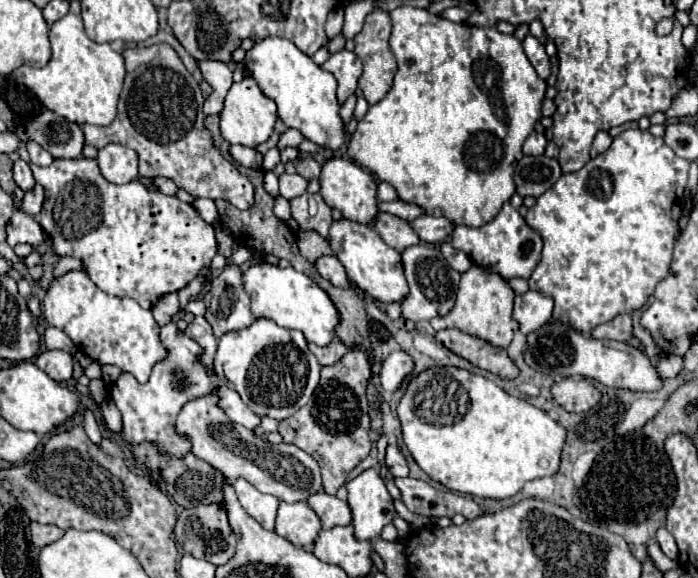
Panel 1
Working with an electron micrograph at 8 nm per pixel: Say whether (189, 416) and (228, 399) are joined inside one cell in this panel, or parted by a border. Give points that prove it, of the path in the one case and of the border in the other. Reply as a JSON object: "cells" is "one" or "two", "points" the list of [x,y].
{"cells":"two","points":[[177,432],[175,430],[175,422],[180,409],[192,397],[207,395],[214,391],[219,396],[219,406],[223,408],[231,420]]}

